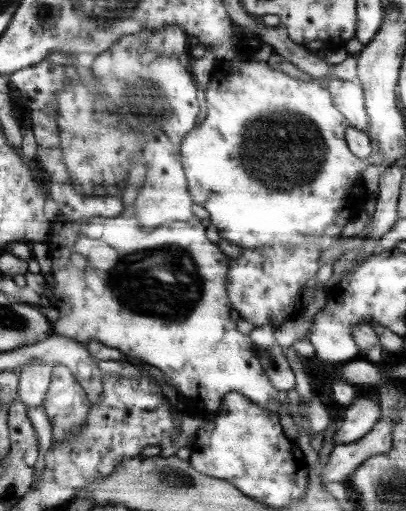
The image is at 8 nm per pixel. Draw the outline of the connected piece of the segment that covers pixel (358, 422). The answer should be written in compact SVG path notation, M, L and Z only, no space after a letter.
M362 389L360 395L345 410L342 426L333 439L335 446L360 440L381 420L381 405L372 390Z

